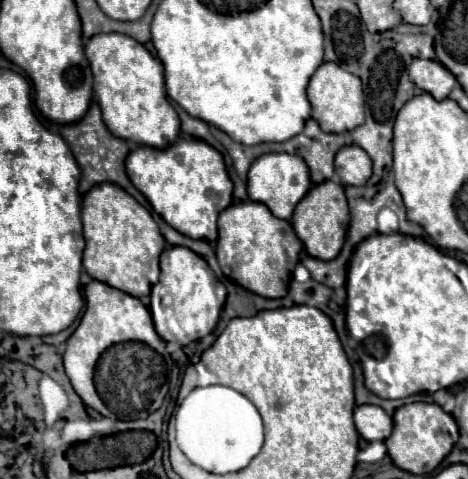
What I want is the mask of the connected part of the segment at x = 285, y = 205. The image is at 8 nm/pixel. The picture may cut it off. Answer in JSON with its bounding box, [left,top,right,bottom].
[247,152,311,220]

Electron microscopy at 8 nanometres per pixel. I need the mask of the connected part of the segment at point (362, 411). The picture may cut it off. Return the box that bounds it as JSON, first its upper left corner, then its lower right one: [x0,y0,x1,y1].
[355,404,393,442]

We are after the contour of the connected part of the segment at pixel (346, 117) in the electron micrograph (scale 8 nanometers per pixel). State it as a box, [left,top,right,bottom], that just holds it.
[307,62,365,132]

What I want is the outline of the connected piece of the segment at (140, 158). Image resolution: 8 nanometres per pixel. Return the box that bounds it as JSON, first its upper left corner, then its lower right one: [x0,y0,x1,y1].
[127,136,233,240]

